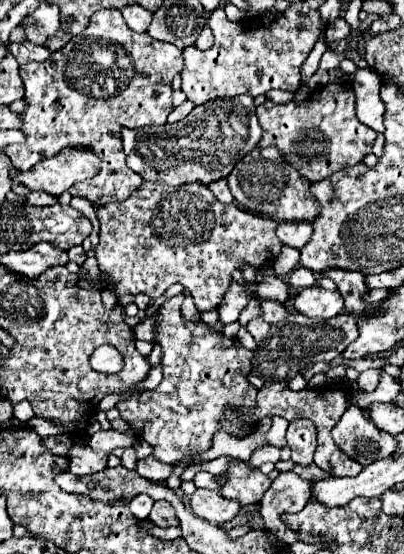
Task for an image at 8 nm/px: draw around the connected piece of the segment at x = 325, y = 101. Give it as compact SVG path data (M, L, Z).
M334 83L312 91L310 99L302 105L292 101L284 105L264 101L256 109L256 115L264 131L258 147L276 147L286 163L296 167L296 171L310 183L322 181L344 167L360 163L368 153L372 153L372 143L378 137L376 131L356 119L354 91Z

